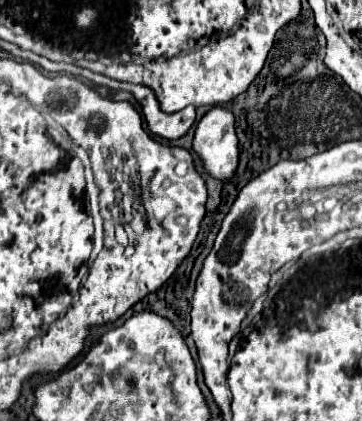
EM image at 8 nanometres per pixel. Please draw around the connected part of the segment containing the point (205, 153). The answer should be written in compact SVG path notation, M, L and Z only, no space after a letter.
M214 106L202 116L202 120L194 130L194 150L204 160L206 172L212 174L214 178L226 180L234 174L236 162L238 162L238 138L234 132L234 114L228 108Z

